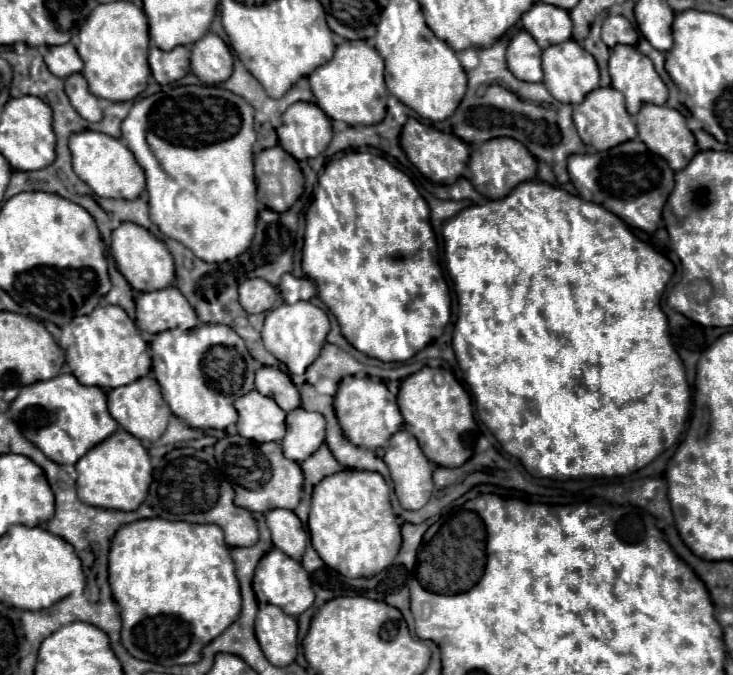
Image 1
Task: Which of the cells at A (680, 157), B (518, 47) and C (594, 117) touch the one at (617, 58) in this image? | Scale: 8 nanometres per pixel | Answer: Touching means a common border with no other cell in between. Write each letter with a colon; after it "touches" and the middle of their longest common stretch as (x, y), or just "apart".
A: touches (649, 103)
B: apart
C: touches (624, 100)

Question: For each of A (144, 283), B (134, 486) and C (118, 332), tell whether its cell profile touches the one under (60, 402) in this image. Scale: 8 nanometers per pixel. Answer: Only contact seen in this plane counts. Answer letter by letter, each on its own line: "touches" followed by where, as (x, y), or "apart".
A: apart
B: touches (95, 445)
C: touches (84, 383)

